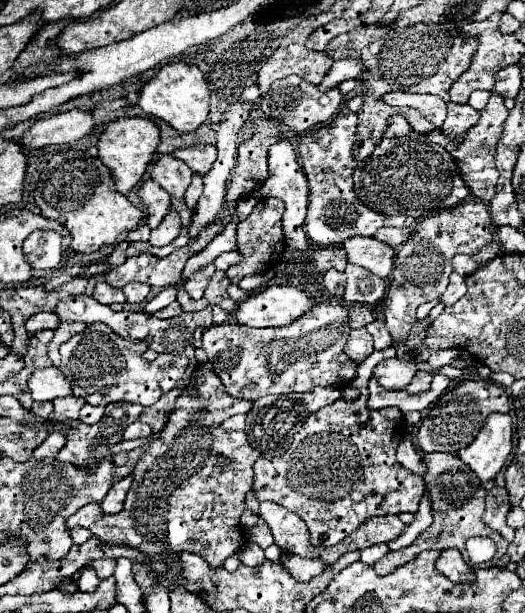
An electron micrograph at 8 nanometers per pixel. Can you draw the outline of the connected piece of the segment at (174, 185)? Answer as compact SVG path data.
M161 155L151 171L151 177L169 195L175 195L179 199L183 199L183 193L191 183L191 175L193 175L193 171L187 167L187 163L181 163L173 155Z

